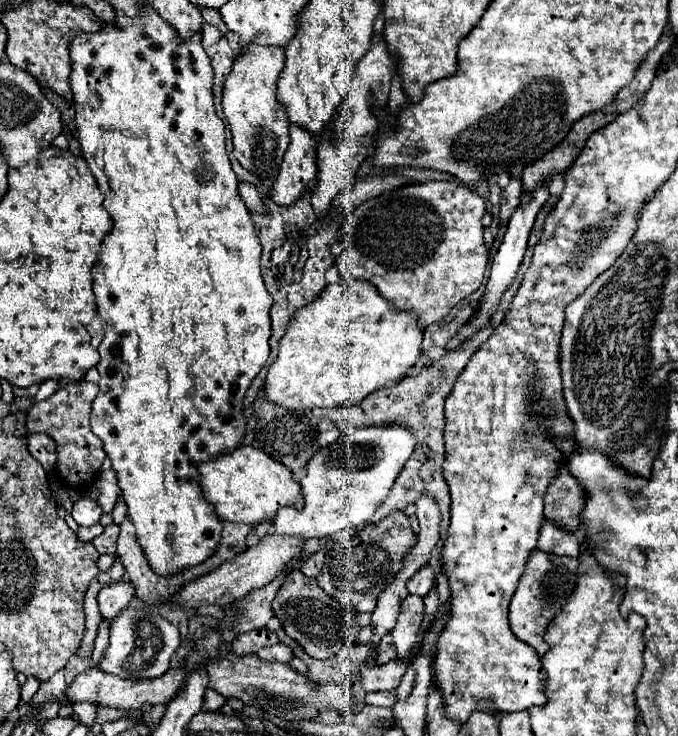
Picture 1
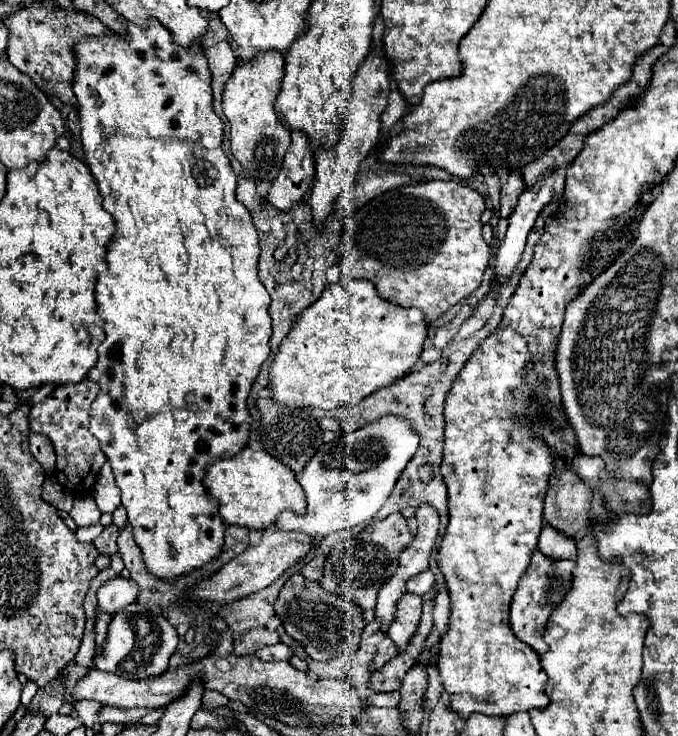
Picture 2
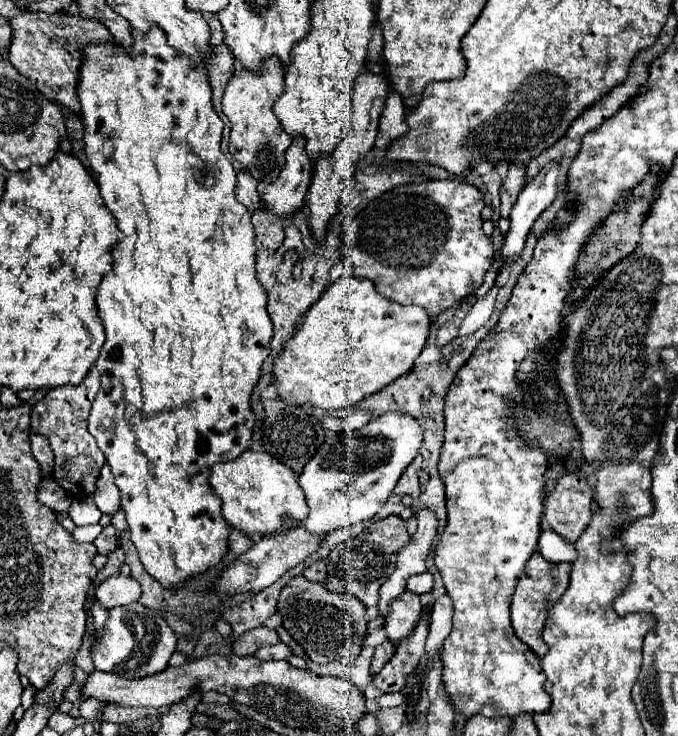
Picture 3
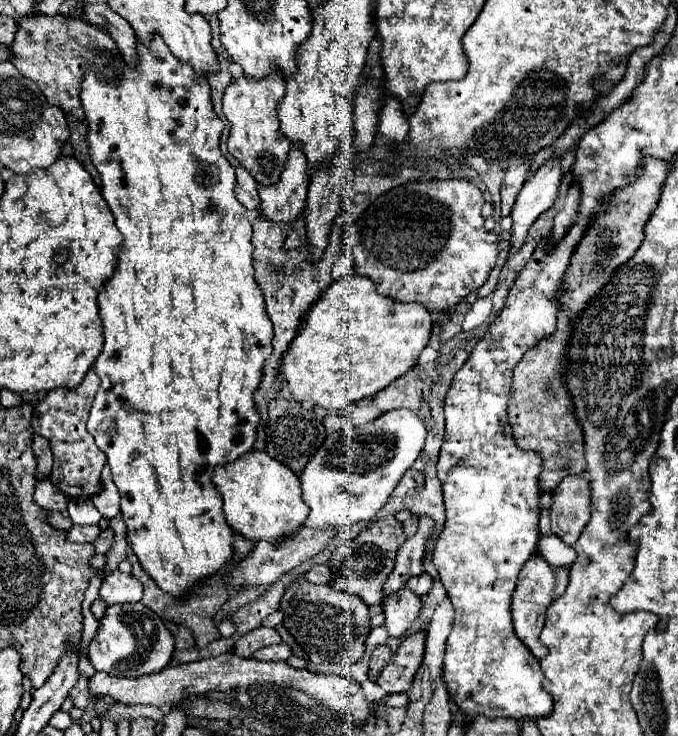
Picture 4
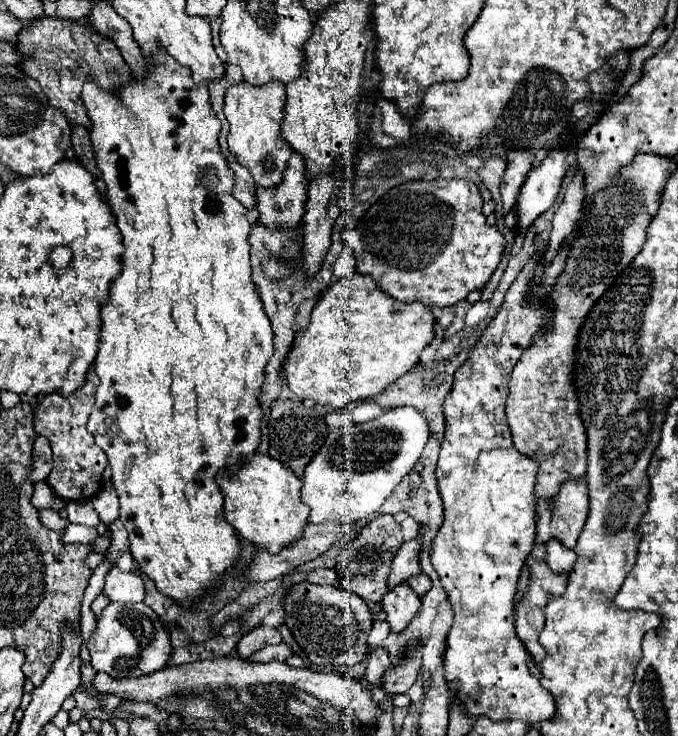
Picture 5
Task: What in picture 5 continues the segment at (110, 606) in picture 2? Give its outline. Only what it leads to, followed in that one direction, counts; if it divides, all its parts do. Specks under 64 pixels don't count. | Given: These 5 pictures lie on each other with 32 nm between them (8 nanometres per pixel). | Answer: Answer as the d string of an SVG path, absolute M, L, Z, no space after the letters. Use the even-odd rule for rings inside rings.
M110 568L106 574L106 586L102 590L112 602L142 602L144 582L136 572L122 572L120 568Z

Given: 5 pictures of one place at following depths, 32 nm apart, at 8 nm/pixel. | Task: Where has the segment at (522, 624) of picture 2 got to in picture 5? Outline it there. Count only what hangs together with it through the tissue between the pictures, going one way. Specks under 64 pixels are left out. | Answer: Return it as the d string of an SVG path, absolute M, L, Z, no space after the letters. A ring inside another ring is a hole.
M534 562L532 566L524 568L524 578L526 578L526 586L524 586L520 602L516 604L516 634L518 634L520 642L526 646L526 650L530 652L530 656L534 658L534 662L540 664L544 660L544 656L546 656L546 650L538 642L538 634L544 628L544 608L552 598L564 594L568 576L566 574L554 574L548 568L546 562Z

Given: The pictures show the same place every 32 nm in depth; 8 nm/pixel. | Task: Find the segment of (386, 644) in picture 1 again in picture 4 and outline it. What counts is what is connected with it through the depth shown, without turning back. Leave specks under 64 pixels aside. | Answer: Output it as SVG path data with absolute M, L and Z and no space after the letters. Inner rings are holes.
M376 646L376 650L370 656L370 666L368 666L368 678L372 682L376 682L378 674L384 670L384 666L390 662L392 652L388 650L388 646Z

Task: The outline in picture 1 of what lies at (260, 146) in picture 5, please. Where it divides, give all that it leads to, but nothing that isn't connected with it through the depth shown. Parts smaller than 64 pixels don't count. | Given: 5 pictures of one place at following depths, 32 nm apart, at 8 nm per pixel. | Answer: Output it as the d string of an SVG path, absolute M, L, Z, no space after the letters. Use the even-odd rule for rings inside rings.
M252 46L236 58L234 68L224 84L222 108L230 122L232 146L236 160L260 180L276 178L282 156L290 144L288 118L276 100L276 82L284 68L284 52L278 46Z

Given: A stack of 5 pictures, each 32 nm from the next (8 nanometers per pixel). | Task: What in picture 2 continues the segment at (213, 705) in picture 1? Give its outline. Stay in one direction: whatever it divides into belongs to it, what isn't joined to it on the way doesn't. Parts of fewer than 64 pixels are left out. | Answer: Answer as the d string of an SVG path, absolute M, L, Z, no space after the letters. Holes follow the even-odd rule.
M205 690L202 697L202 705L205 709L213 709L217 707L226 706L229 699L213 690Z

